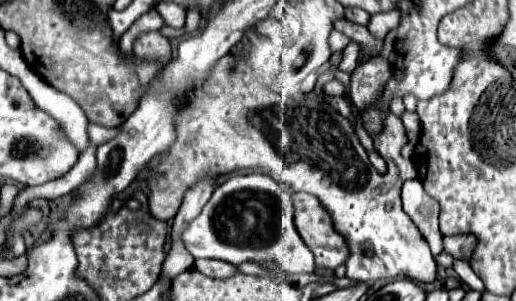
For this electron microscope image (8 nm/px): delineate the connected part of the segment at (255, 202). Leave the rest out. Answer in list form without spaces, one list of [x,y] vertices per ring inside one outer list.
[[[238,174],[228,178],[224,184],[216,186],[212,198],[206,202],[200,216],[194,218],[194,222],[190,222],[188,228],[184,230],[182,240],[186,248],[194,258],[216,258],[216,260],[230,262],[234,266],[242,262],[256,262],[256,264],[276,264],[286,274],[314,272],[314,256],[304,244],[304,240],[300,238],[300,234],[296,232],[294,210],[284,210],[282,214],[280,194],[282,194],[282,186],[276,184],[266,174]]]

